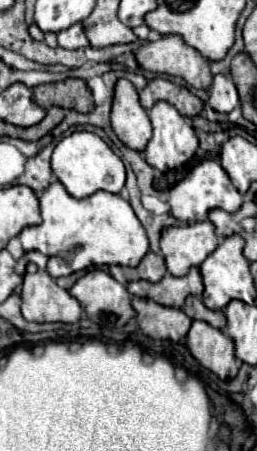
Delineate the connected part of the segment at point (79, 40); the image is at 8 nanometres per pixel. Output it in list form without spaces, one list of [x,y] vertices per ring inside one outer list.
[[[79,22],[73,24],[73,26],[69,26],[67,30],[61,30],[57,34],[57,38],[59,38],[59,46],[61,48],[67,48],[67,50],[77,50],[77,48],[89,46],[89,40],[85,38],[83,26]]]

